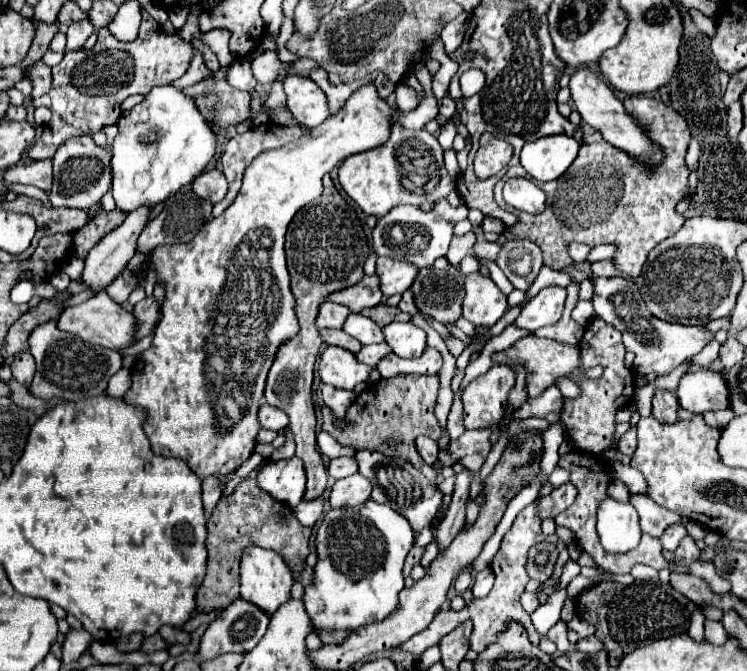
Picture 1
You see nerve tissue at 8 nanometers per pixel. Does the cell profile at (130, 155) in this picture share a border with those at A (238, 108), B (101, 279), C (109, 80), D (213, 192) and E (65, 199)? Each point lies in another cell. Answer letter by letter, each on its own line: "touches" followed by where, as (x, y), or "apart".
A: touches (198, 106)
B: touches (140, 207)
C: touches (157, 85)
D: touches (197, 176)
E: touches (111, 171)

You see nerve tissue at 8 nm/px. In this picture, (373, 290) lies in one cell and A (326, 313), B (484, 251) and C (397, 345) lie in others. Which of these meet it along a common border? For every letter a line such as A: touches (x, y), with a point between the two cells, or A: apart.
A: touches (340, 303)
B: apart
C: apart

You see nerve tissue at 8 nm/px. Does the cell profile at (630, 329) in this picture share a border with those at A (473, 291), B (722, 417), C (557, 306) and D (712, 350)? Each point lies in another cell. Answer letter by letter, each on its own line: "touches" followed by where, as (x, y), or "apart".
A: apart
B: apart
C: apart
D: touches (702, 348)

